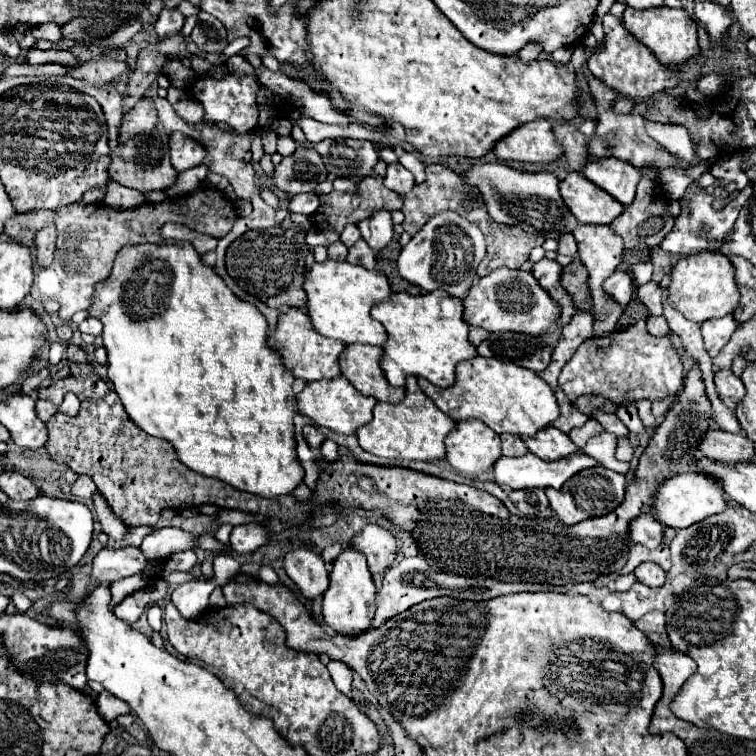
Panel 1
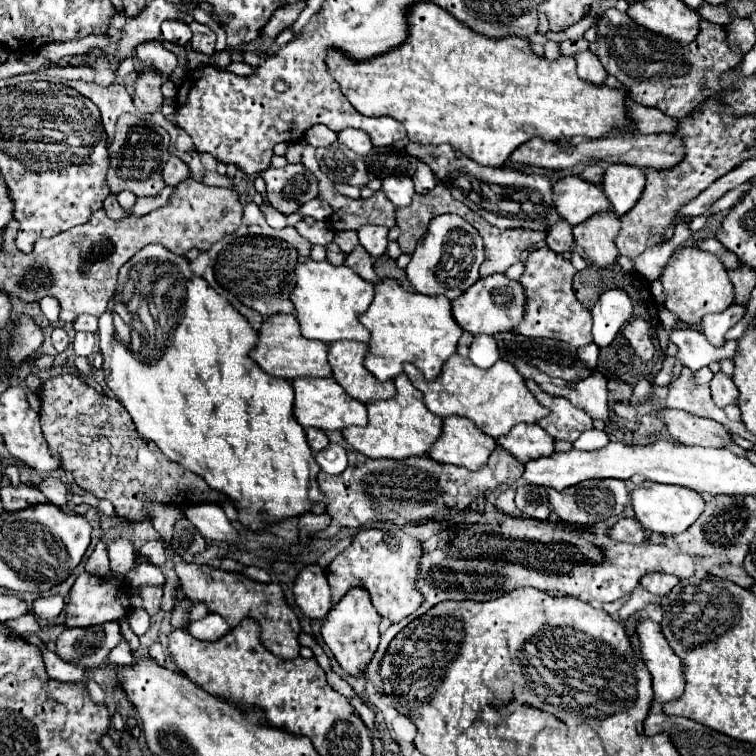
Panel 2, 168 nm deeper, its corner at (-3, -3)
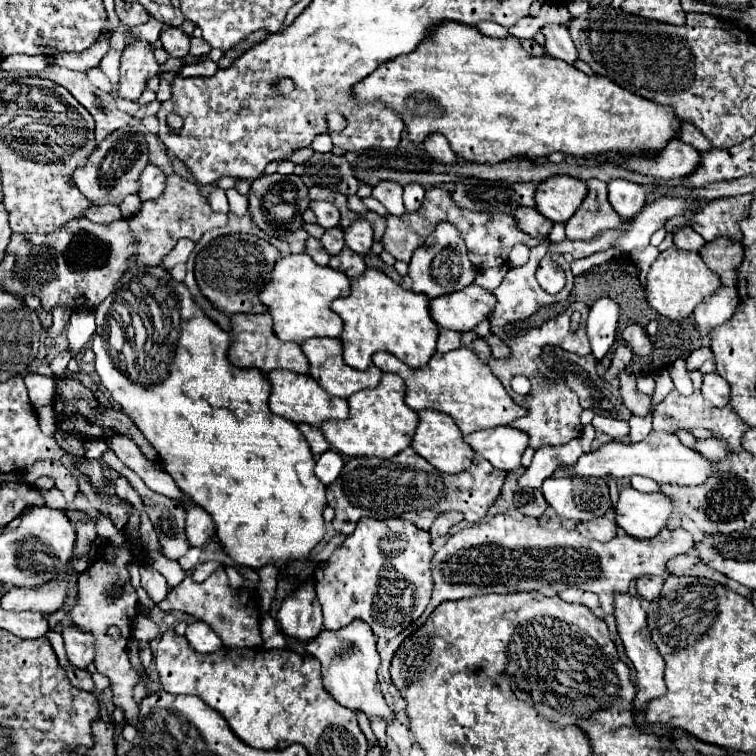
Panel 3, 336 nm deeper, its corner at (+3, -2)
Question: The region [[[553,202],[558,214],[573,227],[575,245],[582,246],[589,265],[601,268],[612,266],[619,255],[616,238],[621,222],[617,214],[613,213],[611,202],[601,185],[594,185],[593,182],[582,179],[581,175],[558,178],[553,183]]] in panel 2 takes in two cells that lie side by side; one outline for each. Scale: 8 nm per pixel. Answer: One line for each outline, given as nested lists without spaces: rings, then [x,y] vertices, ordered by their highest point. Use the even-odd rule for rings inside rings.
[[[581,175],[554,180],[553,202],[558,214],[572,227],[582,224],[594,214],[613,211],[601,185],[594,185],[582,179]]]
[[[594,214],[588,220],[573,226],[575,245],[582,246],[589,265],[601,268],[612,266],[618,258],[616,238],[621,229],[617,214]]]

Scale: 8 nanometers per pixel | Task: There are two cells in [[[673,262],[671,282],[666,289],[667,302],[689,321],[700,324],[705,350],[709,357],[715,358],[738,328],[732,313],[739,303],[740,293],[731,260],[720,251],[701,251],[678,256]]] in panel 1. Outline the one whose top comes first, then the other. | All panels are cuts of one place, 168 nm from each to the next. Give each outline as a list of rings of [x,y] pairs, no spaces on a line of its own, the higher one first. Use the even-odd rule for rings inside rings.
[[[701,251],[678,256],[671,268],[671,282],[666,289],[667,302],[689,321],[702,324],[707,319],[720,318],[733,313],[740,293],[735,281],[734,267],[728,256],[720,251]]]
[[[732,314],[720,318],[707,319],[707,321],[700,324],[704,347],[709,357],[717,357],[717,354],[725,347],[725,344],[731,339],[737,328],[737,320]]]

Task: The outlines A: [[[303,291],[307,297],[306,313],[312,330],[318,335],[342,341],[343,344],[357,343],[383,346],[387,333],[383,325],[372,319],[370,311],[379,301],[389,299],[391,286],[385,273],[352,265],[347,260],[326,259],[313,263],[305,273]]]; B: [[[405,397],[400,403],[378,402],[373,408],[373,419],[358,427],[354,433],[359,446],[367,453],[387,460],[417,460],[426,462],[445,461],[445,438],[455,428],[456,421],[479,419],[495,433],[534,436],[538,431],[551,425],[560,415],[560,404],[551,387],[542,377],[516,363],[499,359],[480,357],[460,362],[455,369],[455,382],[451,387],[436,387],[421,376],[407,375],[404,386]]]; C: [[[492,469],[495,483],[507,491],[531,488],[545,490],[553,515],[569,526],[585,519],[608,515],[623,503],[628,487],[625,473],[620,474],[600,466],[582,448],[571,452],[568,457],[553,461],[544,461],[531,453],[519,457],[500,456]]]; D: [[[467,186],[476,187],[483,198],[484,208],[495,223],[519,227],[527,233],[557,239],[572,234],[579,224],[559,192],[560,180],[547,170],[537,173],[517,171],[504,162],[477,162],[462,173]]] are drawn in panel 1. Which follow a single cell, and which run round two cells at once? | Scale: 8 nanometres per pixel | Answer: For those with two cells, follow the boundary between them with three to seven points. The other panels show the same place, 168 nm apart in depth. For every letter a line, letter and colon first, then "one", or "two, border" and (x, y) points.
A: one
B: two, border (417, 376), (418, 386), (438, 408), (455, 421)
C: two, border (599, 466), (591, 466), (588, 469), (573, 474), (558, 489), (552, 487), (543, 489)
D: one

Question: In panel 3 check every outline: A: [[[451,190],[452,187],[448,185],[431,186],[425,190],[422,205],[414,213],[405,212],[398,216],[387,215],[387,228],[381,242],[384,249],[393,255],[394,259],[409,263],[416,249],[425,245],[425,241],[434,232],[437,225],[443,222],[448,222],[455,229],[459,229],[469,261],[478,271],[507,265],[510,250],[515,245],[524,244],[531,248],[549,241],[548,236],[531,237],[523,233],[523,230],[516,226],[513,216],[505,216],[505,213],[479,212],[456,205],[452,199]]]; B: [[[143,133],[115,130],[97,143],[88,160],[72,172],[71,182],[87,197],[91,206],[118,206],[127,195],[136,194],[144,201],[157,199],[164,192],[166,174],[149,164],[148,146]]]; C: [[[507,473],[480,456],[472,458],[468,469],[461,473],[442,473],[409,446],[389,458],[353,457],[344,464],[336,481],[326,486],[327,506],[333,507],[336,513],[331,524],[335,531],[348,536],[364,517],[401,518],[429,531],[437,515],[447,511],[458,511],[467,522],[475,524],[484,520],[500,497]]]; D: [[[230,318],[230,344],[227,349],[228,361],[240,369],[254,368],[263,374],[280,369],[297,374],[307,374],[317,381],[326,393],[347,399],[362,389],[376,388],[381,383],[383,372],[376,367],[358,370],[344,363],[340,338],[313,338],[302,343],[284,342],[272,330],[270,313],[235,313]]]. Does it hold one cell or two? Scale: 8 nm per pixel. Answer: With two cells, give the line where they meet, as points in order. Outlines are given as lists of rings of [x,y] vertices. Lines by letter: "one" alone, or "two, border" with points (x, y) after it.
A: one
B: two, border (149, 164), (139, 175), (138, 192)
C: one
D: two, border (299, 344), (300, 351), (308, 364), (307, 374)

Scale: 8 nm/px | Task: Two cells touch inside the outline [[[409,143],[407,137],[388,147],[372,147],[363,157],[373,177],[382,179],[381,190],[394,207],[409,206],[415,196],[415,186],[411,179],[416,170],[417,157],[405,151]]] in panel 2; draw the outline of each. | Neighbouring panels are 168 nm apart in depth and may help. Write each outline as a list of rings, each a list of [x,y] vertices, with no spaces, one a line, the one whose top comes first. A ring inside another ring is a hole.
[[[405,137],[388,147],[372,147],[369,154],[363,157],[369,173],[380,179],[397,174],[413,176],[417,157],[405,151],[407,143],[409,140]]]
[[[390,175],[382,179],[381,190],[394,207],[409,206],[415,196],[415,186],[411,176]]]

